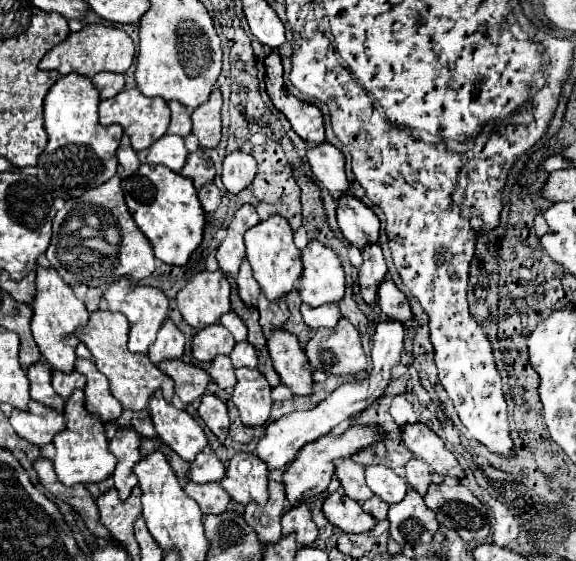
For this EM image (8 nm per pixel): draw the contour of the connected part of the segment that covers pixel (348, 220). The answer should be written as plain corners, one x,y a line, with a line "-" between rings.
353,194
339,198
337,222
345,240
349,240
359,250
379,242
379,218
371,208
355,200

